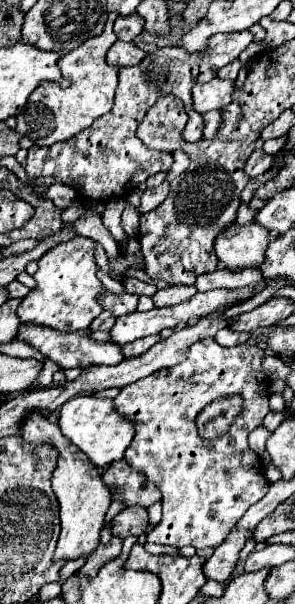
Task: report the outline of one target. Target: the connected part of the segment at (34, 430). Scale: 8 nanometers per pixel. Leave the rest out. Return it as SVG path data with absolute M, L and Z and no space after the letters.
M31 413L21 425L21 437L27 443L43 443L49 441L59 449L59 461L51 477L51 487L61 507L61 537L55 549L55 559L75 559L79 555L91 555L99 545L99 535L103 529L103 519L111 503L111 493L105 489L101 481L101 471L91 465L91 461L81 453L67 437L63 437L61 429L51 423L47 417L39 413Z

